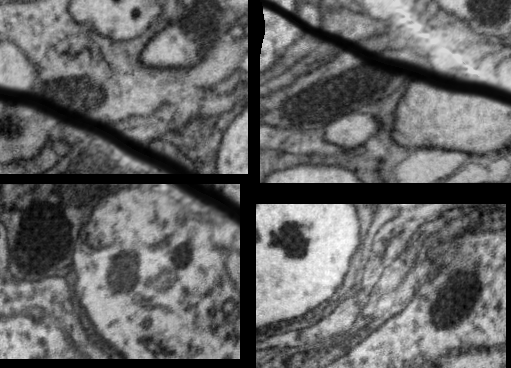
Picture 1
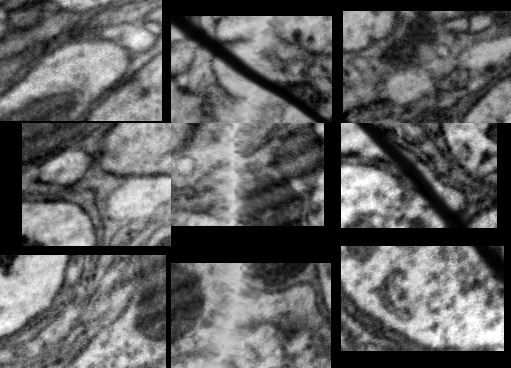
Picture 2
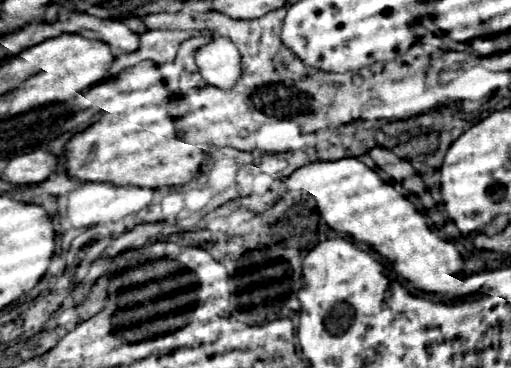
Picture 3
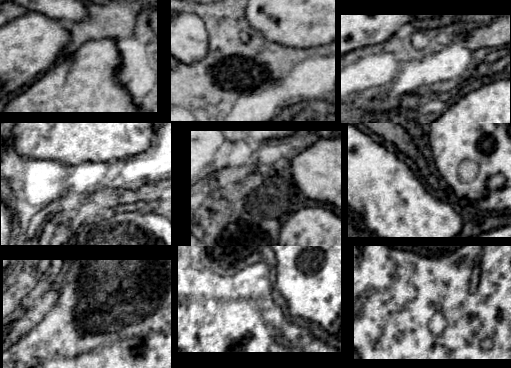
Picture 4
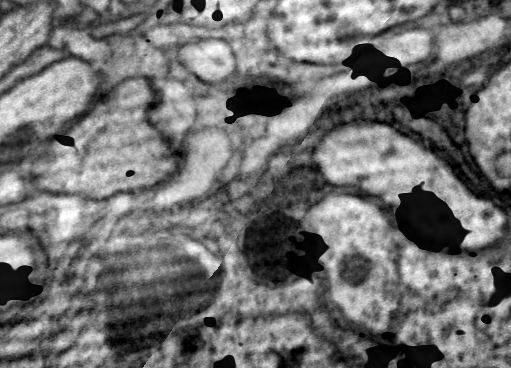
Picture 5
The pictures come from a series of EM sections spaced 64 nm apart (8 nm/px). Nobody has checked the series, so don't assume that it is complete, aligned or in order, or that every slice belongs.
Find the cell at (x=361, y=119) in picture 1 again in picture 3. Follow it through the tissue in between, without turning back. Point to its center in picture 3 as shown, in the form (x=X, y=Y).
(x=32, y=169)

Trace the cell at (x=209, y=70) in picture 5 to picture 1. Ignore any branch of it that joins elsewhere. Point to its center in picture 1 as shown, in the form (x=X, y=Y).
(x=6, y=71)

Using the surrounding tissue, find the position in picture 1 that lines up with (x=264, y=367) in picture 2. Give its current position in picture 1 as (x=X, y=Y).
(x=17, y=352)

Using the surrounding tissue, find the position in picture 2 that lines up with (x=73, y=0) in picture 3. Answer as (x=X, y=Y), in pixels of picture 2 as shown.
(x=73, y=6)

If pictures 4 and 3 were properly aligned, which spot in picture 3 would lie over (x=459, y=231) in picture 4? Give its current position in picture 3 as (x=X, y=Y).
(x=462, y=272)

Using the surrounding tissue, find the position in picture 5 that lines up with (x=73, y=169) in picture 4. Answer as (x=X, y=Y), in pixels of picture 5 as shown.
(x=104, y=201)

